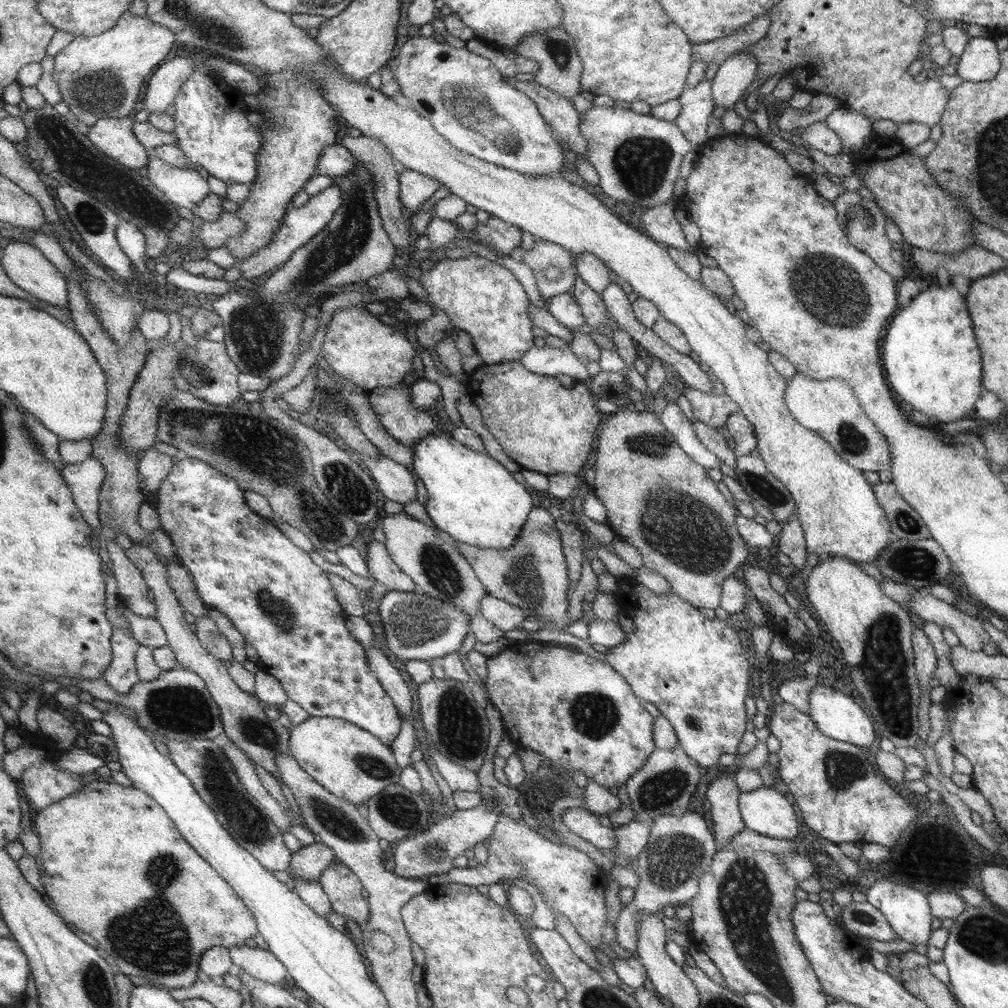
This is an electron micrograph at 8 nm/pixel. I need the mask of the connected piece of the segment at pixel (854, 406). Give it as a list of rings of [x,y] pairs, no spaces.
[[[796,372],[787,380],[786,403],[799,424],[818,433],[848,465],[864,472],[880,473],[891,469],[890,442],[864,412],[855,390],[847,381],[840,378],[812,380],[810,376]]]

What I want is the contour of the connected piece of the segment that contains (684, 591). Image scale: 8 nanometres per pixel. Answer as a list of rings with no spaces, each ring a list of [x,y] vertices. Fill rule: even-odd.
[[[620,409],[609,415],[600,429],[596,453],[592,465],[596,478],[590,488],[607,508],[607,524],[611,530],[640,552],[643,568],[658,573],[671,583],[672,593],[698,609],[716,610],[721,603],[724,580],[733,576],[734,570],[746,560],[749,547],[738,536],[739,527],[734,522],[737,510],[716,488],[717,482],[708,478],[706,468],[682,451],[679,442],[663,426],[663,421],[648,409],[642,412]]]

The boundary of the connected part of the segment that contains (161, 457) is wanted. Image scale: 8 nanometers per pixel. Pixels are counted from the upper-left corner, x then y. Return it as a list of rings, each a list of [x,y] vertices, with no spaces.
[[[155,447],[142,453],[139,470],[140,476],[144,478],[145,496],[149,497],[150,502],[157,498],[158,488],[169,476],[173,466],[172,457],[159,452]]]

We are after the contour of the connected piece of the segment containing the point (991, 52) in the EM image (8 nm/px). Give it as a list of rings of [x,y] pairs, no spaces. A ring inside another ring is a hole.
[[[987,36],[970,37],[962,53],[957,72],[964,81],[978,84],[993,80],[1002,70],[996,42]]]

